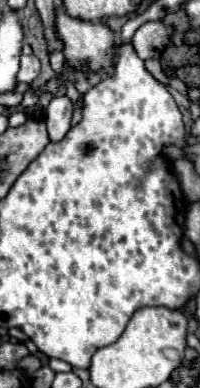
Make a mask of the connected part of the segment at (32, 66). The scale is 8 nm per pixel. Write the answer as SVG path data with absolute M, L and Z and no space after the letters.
M21 55L21 69L19 69L19 75L17 79L21 83L31 83L41 71L41 63L35 55Z

